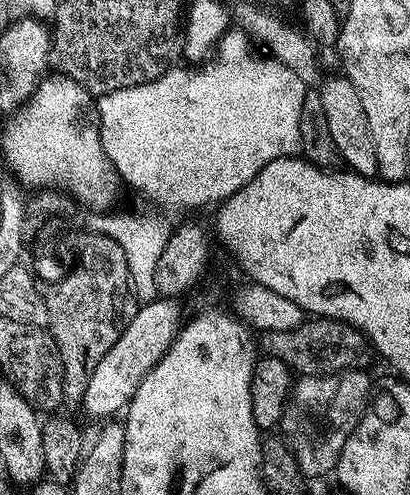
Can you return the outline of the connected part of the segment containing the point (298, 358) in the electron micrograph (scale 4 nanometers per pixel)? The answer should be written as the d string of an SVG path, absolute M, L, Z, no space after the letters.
M315 318L303 323L297 330L269 332L262 339L267 347L266 355L285 362L285 366L299 376L335 376L338 372L363 370L373 357L371 342L364 336L363 330L343 320Z

